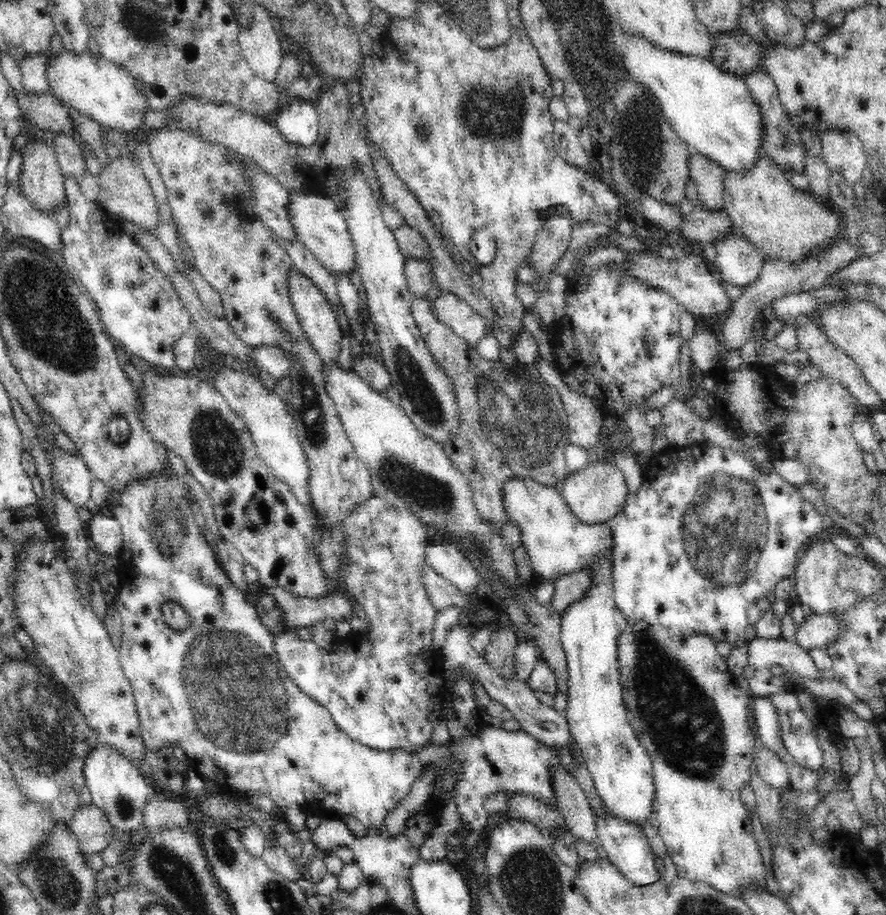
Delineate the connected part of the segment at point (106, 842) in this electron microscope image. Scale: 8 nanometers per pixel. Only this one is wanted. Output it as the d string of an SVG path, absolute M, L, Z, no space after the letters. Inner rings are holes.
M93 804L76 810L74 820L67 826L76 835L85 855L103 853L116 840L114 828L106 813Z

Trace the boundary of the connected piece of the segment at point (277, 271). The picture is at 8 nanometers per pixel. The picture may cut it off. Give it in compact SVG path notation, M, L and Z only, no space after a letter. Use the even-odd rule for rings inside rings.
M164 126L152 134L152 142L150 142L149 149L152 160L161 174L162 183L164 183L165 188L167 189L167 200L171 208L171 212L174 215L174 219L176 219L176 223L180 225L182 235L184 235L184 239L188 241L190 249L194 251L194 257L196 257L196 268L198 268L200 274L208 281L208 284L220 295L223 304L223 317L232 325L234 333L236 333L236 336L242 342L244 342L244 344L251 347L277 345L278 348L281 348L287 354L287 357L291 362L289 368L289 378L291 379L292 387L291 396L288 403L292 409L291 413L297 425L299 440L301 446L304 448L308 460L308 466L310 467L310 484L308 484L308 486L310 487L310 494L312 495L312 503L314 503L317 515L320 517L321 526L322 524L325 524L327 527L336 526L336 523L343 522L348 516L351 516L352 511L356 508L356 506L366 504L366 502L369 502L372 496L374 496L371 474L370 471L368 471L368 467L361 462L358 454L353 449L353 444L350 443L348 435L343 429L336 404L328 395L327 374L324 373L325 364L320 362L317 351L310 342L310 339L308 339L304 329L302 329L300 326L299 318L296 317L294 301L292 301L292 293L290 290L288 290L288 288L290 288L292 272L295 270L294 261L292 261L292 257L288 255L288 251L286 248L284 248L284 241L278 241L278 236L272 230L272 227L265 223L264 219L260 218L260 215L256 213L256 207L254 206L256 191L255 186L253 186L251 181L251 170L248 169L247 162L244 161L243 158L235 156L236 152L234 149L225 147L219 142L204 138L202 134L198 133L198 131L193 131L192 129Z

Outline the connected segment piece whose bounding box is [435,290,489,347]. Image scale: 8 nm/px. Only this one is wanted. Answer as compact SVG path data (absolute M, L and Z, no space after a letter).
M440 290L439 297L435 300L435 310L440 321L470 346L475 347L488 334L489 324L486 318L452 291Z

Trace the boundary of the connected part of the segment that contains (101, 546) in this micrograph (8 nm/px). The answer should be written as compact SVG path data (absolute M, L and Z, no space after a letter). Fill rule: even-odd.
M93 516L86 525L90 543L99 553L118 556L122 550L122 527L112 516Z

